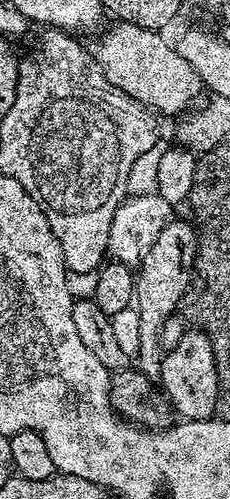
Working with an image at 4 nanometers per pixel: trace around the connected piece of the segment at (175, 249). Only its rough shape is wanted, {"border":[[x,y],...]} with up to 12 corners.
{"border":[[190,220],[170,221],[137,266],[137,368],[158,378],[162,325],[193,285]]}

